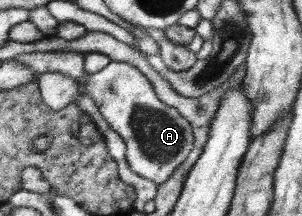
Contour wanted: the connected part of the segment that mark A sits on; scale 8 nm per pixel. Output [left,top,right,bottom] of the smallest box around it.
[16,51,194,183]

